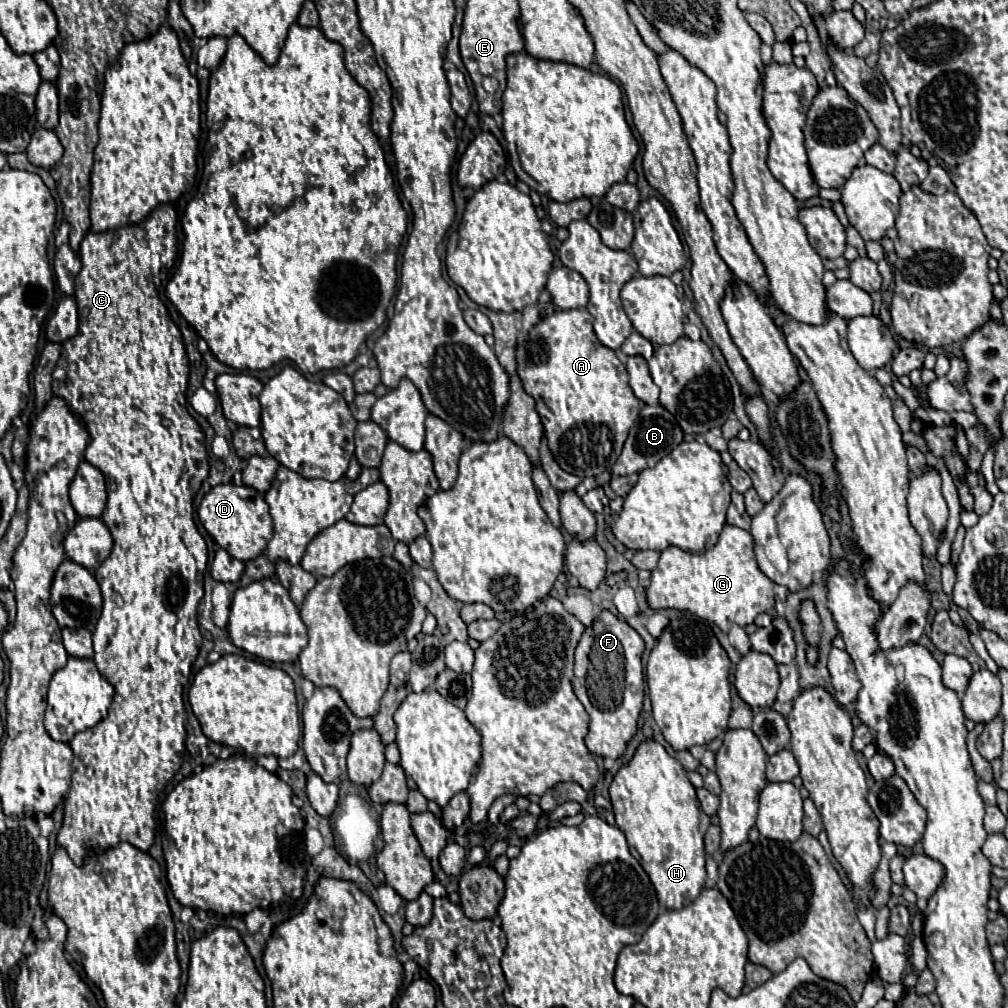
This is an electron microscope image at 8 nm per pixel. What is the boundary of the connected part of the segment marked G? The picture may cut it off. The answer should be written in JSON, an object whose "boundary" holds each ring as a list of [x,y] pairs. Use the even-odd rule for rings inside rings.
{"boundary":[[[724,525],[718,543],[704,553],[686,553],[668,547],[660,553],[660,561],[650,577],[646,601],[652,609],[690,611],[692,615],[716,623],[724,633],[736,623],[750,625],[756,615],[774,607],[774,583],[758,569],[752,551],[752,535],[744,529]]]}

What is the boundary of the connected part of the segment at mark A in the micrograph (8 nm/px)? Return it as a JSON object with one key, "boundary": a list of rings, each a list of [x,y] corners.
{"boundary":[[[586,309],[554,311],[548,317],[542,317],[516,345],[516,373],[522,381],[522,387],[528,395],[536,399],[536,413],[544,425],[544,435],[556,463],[580,479],[596,477],[602,471],[608,471],[628,437],[630,427],[638,419],[640,401],[634,397],[628,385],[628,371],[614,351],[606,349],[594,335],[590,313]]]}

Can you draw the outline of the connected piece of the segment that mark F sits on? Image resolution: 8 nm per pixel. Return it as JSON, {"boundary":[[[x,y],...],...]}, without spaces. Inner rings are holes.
{"boundary":[[[602,611],[600,617],[590,627],[586,627],[576,647],[572,689],[590,715],[586,747],[592,755],[618,759],[624,755],[630,739],[636,735],[638,715],[642,711],[644,699],[642,653],[642,637],[626,621],[620,621],[610,611]]]}

